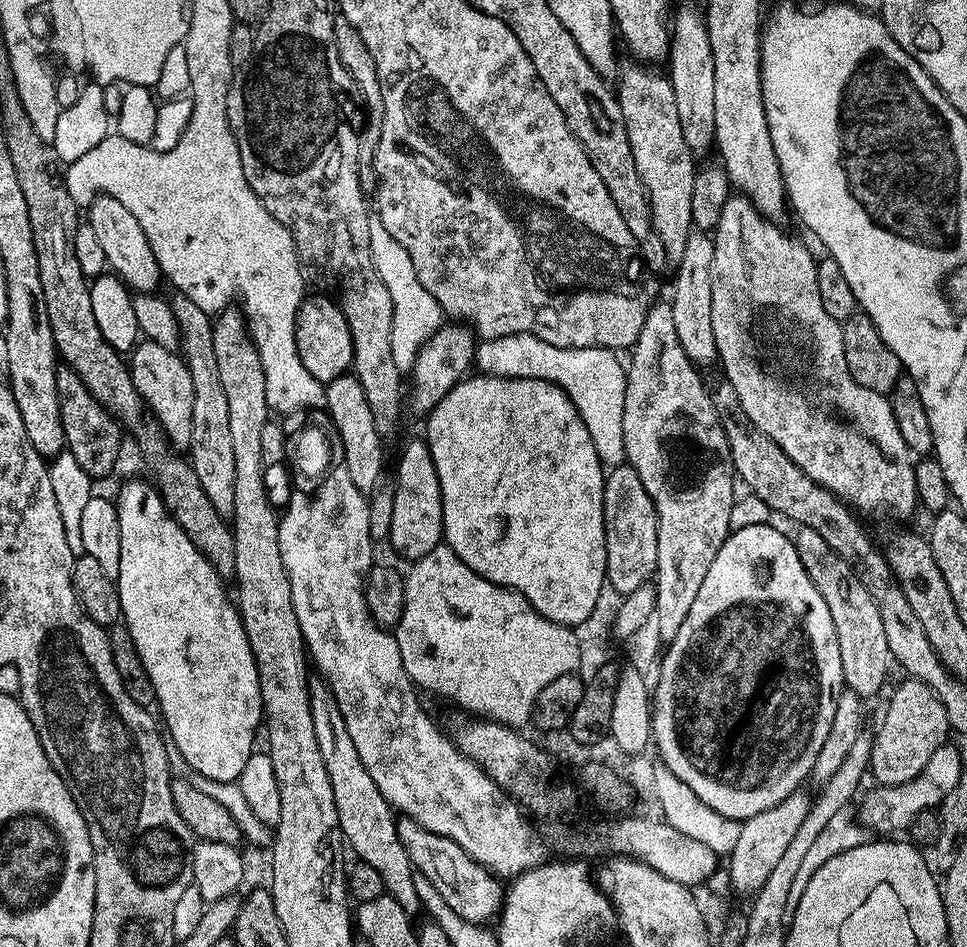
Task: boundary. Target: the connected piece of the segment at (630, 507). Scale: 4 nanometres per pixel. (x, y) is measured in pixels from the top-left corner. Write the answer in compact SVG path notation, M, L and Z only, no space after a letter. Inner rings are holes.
M625 462L611 469L604 481L604 545L606 546L606 577L617 594L638 590L653 579L658 558L658 514L642 478Z

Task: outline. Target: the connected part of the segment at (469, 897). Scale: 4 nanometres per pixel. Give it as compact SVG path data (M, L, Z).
M409 818L397 819L396 829L398 842L406 846L413 869L432 883L456 914L475 924L484 924L499 913L504 903L505 885L474 858L470 858L470 854L466 854L458 842L431 832L417 820Z

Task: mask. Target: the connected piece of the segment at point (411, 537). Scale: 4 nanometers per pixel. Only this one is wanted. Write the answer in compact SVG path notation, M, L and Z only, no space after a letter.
M423 439L412 440L405 446L396 472L396 480L400 485L395 485L394 488L394 522L390 522L387 543L392 544L393 550L398 555L405 556L408 562L415 562L437 548L444 534L444 511L438 470Z

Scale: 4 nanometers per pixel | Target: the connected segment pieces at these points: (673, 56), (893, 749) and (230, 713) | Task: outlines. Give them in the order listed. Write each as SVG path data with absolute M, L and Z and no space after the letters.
M677 7L670 16L670 43L666 75L674 86L674 103L682 125L682 138L694 154L713 147L714 130L714 54L710 54L710 38L705 17L692 8Z
M904 678L892 692L888 709L880 729L872 736L872 749L868 771L877 785L896 786L910 782L930 762L930 754L938 750L949 739L950 729L946 718L946 706L921 680Z
M147 479L128 480L120 488L120 497L115 497L114 503L118 510L118 522L122 534L122 550L120 551L120 569L116 585L120 591L122 610L120 611L122 622L130 630L130 638L134 638L134 646L138 646L138 654L142 658L142 666L146 666L146 674L150 674L150 682L154 682L156 691L156 704L160 708L159 715L162 717L163 727L168 727L167 735L172 735L171 743L175 751L182 754L184 764L192 767L200 776L205 776L212 784L230 784L236 782L242 774L243 766L254 751L252 743L256 740L256 731L259 733L262 728L262 717L264 707L262 706L262 694L258 682L258 670L254 662L254 654L250 650L250 642L246 638L244 621L240 619L240 613L233 601L224 593L225 581L214 570L212 563L199 552L186 538L186 530L178 526L178 522L168 515L168 508L164 500L156 491L155 487Z

